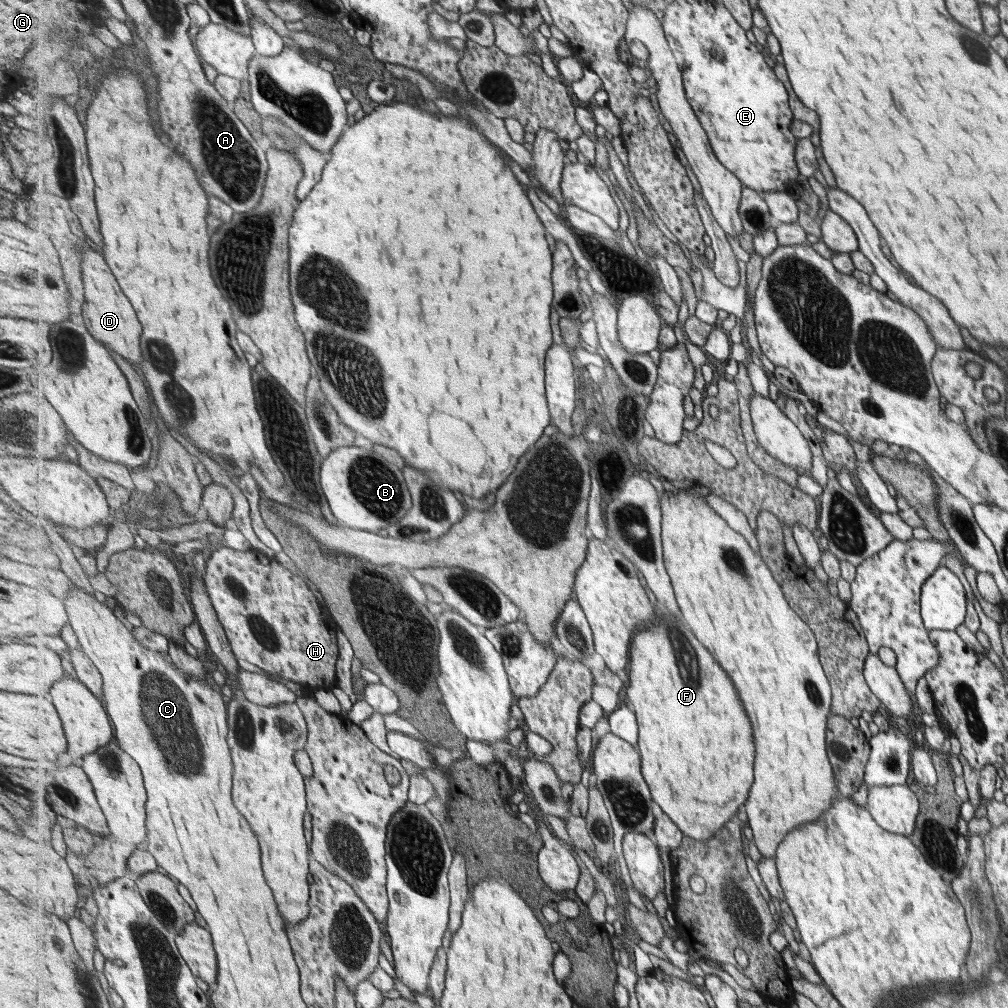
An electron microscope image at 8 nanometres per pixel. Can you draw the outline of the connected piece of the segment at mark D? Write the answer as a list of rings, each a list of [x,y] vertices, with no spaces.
[[[87,248],[87,252],[83,252],[83,260],[86,303],[83,305],[83,316],[79,316],[79,320],[87,322],[86,328],[89,333],[97,341],[102,342],[107,349],[125,356],[127,360],[131,360],[131,364],[143,366],[143,350],[141,350],[143,326],[141,326],[142,322],[138,318],[134,304],[124,290],[121,290],[117,277],[113,276],[109,263],[101,256],[101,252]]]

